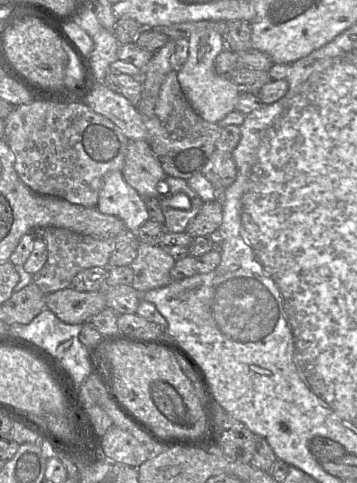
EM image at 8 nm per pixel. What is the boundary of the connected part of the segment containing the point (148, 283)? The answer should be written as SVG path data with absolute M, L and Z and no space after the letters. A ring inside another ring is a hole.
M139 242L137 256L130 264L133 288L139 293L167 286L173 281L171 270L176 260L162 245Z

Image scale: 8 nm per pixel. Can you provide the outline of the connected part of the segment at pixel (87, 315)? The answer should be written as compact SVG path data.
M64 288L46 295L46 308L67 324L83 324L107 307L102 291L80 292L73 288Z

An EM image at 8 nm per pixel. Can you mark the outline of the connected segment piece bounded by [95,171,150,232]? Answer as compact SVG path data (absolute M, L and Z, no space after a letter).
M120 171L104 176L95 207L103 214L119 218L131 232L137 232L150 219L144 199L125 182Z

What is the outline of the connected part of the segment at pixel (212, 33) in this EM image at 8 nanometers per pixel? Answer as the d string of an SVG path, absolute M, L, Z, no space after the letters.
M214 28L194 31L188 36L189 54L178 70L178 80L193 109L206 121L219 123L235 110L240 91L228 76L219 75L214 68L215 59L226 48L220 32Z

